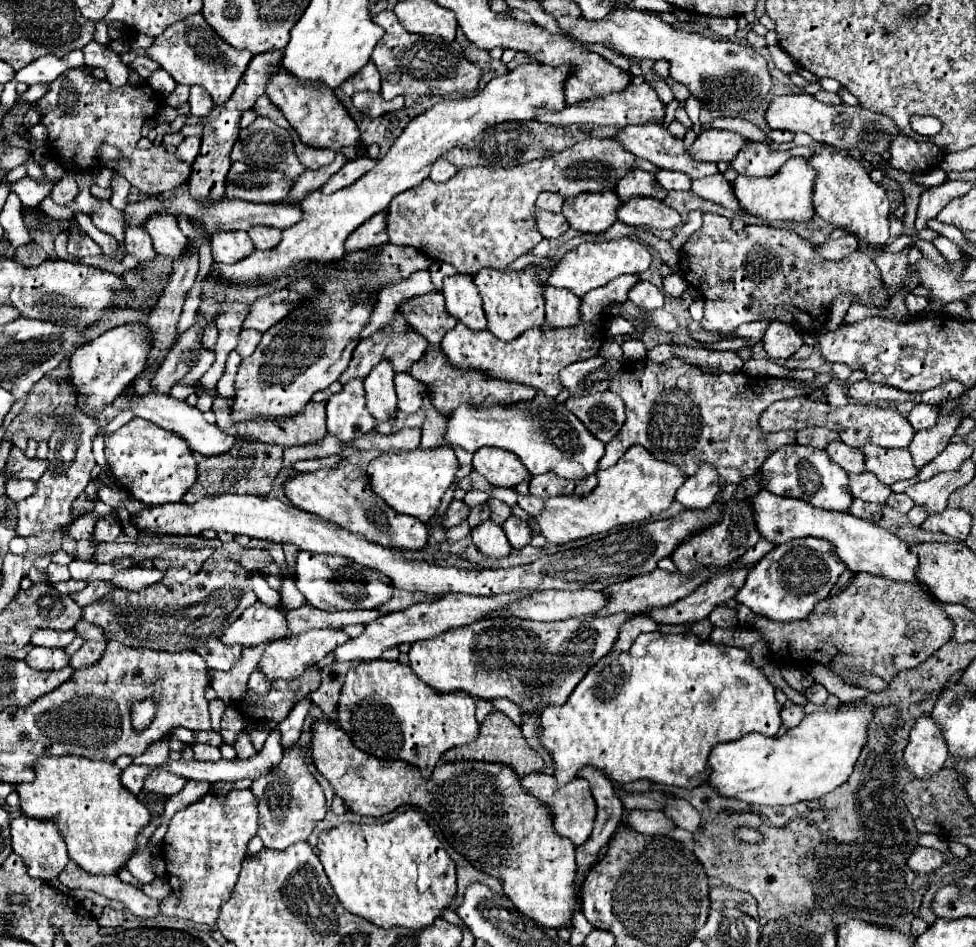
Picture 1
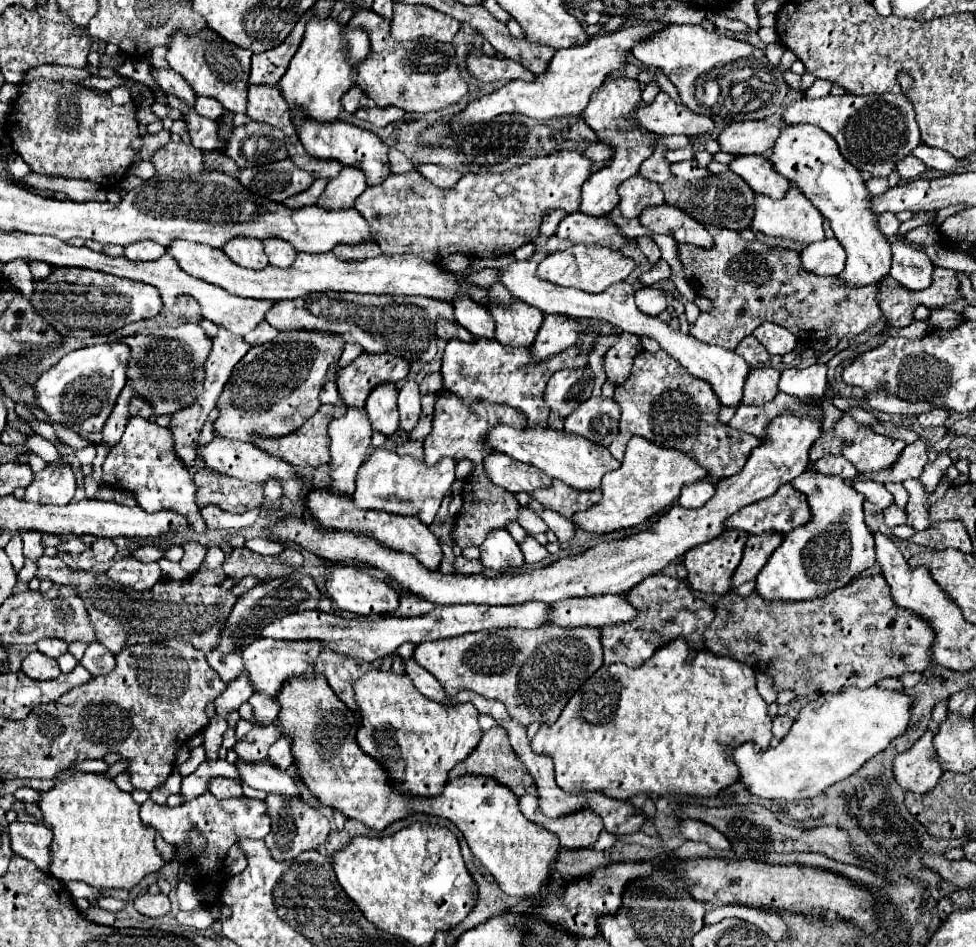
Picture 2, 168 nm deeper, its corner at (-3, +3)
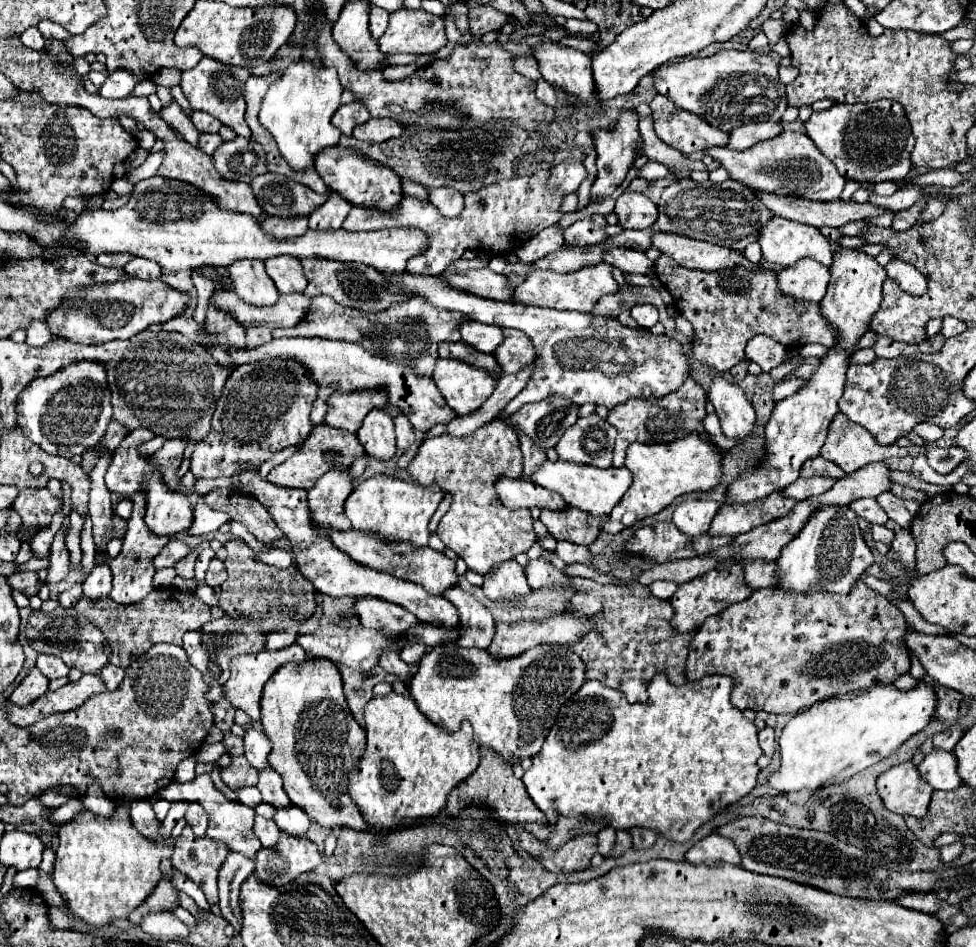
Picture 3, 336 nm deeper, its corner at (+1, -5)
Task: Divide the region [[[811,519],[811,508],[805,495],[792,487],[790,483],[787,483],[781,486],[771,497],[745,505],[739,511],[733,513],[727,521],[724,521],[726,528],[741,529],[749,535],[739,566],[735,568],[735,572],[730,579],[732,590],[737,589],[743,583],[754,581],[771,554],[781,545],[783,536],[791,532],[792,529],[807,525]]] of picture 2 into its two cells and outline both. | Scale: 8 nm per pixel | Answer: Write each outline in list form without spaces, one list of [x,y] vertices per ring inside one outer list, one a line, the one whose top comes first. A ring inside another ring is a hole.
[[[787,483],[781,486],[771,497],[766,497],[765,499],[742,507],[742,509],[736,511],[736,513],[733,513],[727,521],[724,521],[724,525],[726,525],[726,528],[741,529],[743,532],[747,532],[748,535],[779,533],[779,535],[785,536],[785,534],[791,532],[792,529],[807,525],[811,519],[811,508],[805,495],[792,487],[790,483]]]
[[[779,533],[750,534],[739,566],[731,576],[732,590],[749,581],[754,581],[775,549],[781,545],[783,536]]]

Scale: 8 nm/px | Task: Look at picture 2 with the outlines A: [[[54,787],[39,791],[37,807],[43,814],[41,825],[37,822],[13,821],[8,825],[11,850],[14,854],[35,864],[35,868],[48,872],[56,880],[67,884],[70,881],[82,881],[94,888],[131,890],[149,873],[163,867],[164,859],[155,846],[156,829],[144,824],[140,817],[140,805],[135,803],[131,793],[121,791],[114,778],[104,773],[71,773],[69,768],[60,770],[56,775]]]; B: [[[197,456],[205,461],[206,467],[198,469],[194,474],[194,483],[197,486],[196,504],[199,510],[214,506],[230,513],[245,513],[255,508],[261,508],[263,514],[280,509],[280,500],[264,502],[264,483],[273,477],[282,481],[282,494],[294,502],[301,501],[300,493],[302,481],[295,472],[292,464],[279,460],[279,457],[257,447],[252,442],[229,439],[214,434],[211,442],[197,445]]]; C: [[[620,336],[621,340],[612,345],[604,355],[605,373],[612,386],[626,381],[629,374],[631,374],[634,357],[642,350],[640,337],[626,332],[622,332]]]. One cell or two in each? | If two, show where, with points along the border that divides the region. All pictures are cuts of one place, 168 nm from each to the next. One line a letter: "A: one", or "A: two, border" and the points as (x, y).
A: two, border (49, 827), (51, 832), (51, 863), (48, 869), (49, 872)
B: two, border (206, 467), (227, 475), (236, 476), (242, 480), (264, 482)
C: one

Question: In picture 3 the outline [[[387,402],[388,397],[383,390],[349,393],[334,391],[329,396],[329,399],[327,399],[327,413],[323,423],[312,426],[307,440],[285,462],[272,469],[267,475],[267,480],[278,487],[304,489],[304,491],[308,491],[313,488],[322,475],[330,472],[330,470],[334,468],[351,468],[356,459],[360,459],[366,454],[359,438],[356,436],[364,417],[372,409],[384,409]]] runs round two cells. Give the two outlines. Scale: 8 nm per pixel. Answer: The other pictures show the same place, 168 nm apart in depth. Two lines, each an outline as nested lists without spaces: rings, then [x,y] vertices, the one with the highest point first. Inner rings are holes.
[[[367,390],[349,393],[334,391],[327,399],[327,413],[323,423],[335,429],[356,434],[364,417],[372,409],[384,409],[388,397],[383,390]]]
[[[320,423],[319,425],[312,426],[307,440],[301,444],[300,448],[293,455],[269,472],[267,480],[278,487],[308,491],[313,488],[319,478],[325,475],[325,473],[330,472],[334,468],[351,468],[354,461],[362,458],[365,454],[356,434]]]

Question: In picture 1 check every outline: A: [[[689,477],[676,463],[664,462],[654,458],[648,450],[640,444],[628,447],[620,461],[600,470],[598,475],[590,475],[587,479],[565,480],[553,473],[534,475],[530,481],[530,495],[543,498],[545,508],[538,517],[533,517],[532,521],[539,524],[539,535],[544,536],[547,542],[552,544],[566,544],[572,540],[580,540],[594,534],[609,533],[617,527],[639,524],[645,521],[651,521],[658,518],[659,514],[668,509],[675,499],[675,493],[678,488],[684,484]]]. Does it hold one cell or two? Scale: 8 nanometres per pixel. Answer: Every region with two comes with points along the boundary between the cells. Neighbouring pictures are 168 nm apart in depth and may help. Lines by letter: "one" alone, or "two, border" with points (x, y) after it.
A: two, border (597, 475), (597, 483), (584, 496), (570, 494), (551, 495), (544, 499)

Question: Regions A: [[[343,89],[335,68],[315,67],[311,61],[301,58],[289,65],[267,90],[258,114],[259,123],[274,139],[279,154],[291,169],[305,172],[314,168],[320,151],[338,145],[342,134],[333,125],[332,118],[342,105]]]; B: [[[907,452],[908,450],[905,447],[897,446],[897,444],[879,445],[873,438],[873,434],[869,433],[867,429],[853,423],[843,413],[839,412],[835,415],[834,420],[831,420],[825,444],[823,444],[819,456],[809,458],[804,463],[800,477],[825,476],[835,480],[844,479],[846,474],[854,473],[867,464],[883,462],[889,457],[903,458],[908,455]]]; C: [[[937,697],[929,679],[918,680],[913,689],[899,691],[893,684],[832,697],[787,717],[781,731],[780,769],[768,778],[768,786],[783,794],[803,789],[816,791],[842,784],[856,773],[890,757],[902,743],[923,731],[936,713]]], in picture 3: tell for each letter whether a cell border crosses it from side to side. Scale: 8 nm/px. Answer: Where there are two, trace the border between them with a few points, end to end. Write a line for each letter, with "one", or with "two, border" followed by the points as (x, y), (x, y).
A: one
B: two, border (819, 456), (831, 460), (846, 473)
C: one

